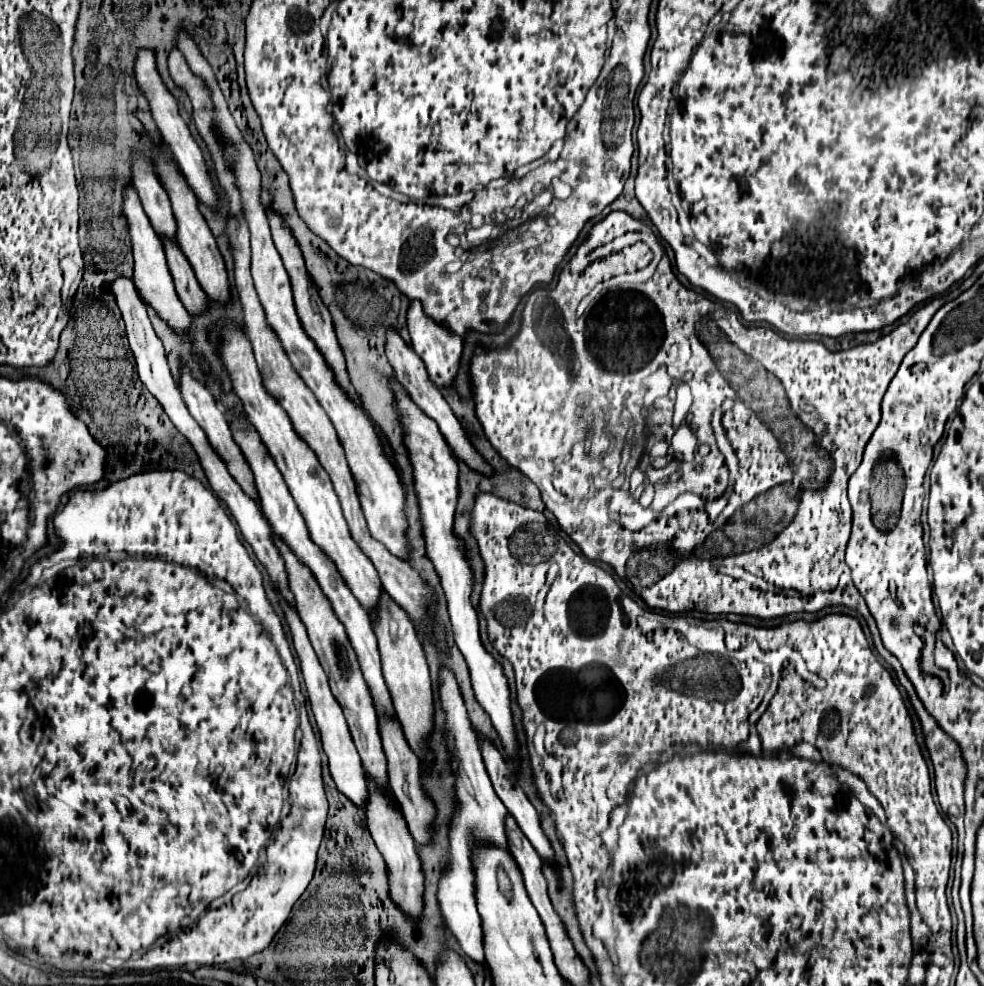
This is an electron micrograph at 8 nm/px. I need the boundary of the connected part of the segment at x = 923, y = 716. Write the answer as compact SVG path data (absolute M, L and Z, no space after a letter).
M896 661L894 671L896 671L900 683L904 685L904 689L906 689L906 693L908 693L908 697L910 697L910 701L912 701L912 705L914 705L918 717L920 717L920 721L922 721L922 729L924 729L924 735L926 735L926 747L928 747L928 751L930 751L930 759L932 759L932 765L934 765L938 801L940 801L940 805L942 805L942 811L944 811L944 813L948 815L948 819L956 825L958 837L960 837L960 841L962 841L962 837L964 837L964 781L966 781L966 761L964 761L962 749L960 749L960 745L936 723L936 719L930 717L930 713L926 711L924 703L922 703L920 697L916 695L914 685L912 685L910 679L906 677L906 673L904 673L902 665L900 665L900 661Z

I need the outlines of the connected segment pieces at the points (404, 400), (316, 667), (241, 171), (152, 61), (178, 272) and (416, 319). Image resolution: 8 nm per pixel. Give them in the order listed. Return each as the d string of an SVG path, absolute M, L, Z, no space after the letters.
M386 377L386 387L390 389L394 397L394 411L398 415L398 425L402 429L402 445L408 451L408 459L412 465L412 479L414 479L414 493L418 497L420 507L420 521L422 521L422 535L426 543L426 555L430 557L444 595L448 603L448 615L452 623L452 635L460 649L460 653L466 659L470 681L474 689L474 697L480 703L480 707L490 715L496 731L502 737L502 743L506 747L508 755L516 755L516 735L512 729L512 713L510 713L510 691L508 683L496 665L496 661L486 653L480 641L478 633L478 615L476 609L470 603L470 591L472 591L472 569L468 561L464 559L464 551L460 549L460 543L452 535L452 523L454 523L454 509L456 509L456 497L458 497L458 463L440 433L436 421L432 421L418 405L412 403L406 389L394 379Z
M274 589L276 597L278 597L278 603L284 611L284 619L290 627L290 635L292 635L292 643L294 643L294 649L296 649L296 655L300 659L300 669L302 669L302 675L304 675L304 683L306 683L306 691L308 691L308 699L310 699L310 705L312 705L312 713L316 717L316 725L320 729L320 737L322 737L322 747L324 747L324 753L328 755L328 761L330 761L330 773L332 773L332 779L338 787L338 791L342 791L354 805L358 805L360 809L364 809L364 803L366 803L366 781L364 781L364 767L362 767L362 761L360 761L360 755L356 751L356 745L350 737L350 729L346 725L346 719L344 719L344 713L342 713L342 707L338 705L336 697L332 695L330 691L330 685L326 681L326 673L322 673L322 665L310 645L310 639L308 639L308 633L306 633L306 627L302 625L296 609L282 597L282 593L278 589Z
M182 27L178 29L176 49L184 55L190 71L196 77L200 77L206 83L206 87L210 89L210 99L212 99L212 109L214 109L214 125L216 125L218 133L222 135L222 139L228 143L228 149L232 153L230 155L230 169L234 173L234 179L236 179L236 185L238 185L238 191L240 191L240 205L242 205L244 219L246 219L248 229L250 229L252 279L254 279L260 303L262 303L262 307L266 311L266 319L270 321L270 327L274 327L274 331L278 333L278 337L280 337L280 341L282 341L294 369L308 383L308 389L316 395L318 403L322 405L322 409L328 413L330 421L336 427L338 439L340 439L340 443L342 443L342 447L346 451L346 461L348 461L348 467L350 467L354 483L356 483L356 493L358 493L360 507L364 511L370 535L376 541L384 543L390 553L404 559L404 557L408 557L406 545L404 545L406 543L404 531L406 531L408 523L406 523L406 517L404 517L404 495L402 495L398 473L392 467L392 463L388 461L388 457L384 453L384 447L382 447L382 441L380 441L370 417L346 393L346 389L342 389L342 385L336 381L332 367L328 365L324 355L318 353L318 347L306 335L306 331L304 331L304 327L302 327L302 323L298 319L298 313L296 313L296 307L294 307L294 301L292 301L290 279L288 279L288 273L286 273L286 269L282 265L282 259L280 259L278 251L274 249L270 227L268 227L268 221L266 221L266 213L264 213L262 203L260 203L260 195L262 195L260 171L256 167L250 145L244 141L240 129L236 127L236 123L234 123L234 119L230 115L228 103L226 103L226 99L224 99L224 95L222 95L222 91L218 87L214 69L210 67L210 63L202 55L202 51L200 51L198 43L192 39L192 35L186 33L186 29L182 29Z
M140 47L136 51L136 59L134 59L134 77L138 81L138 89L142 91L142 95L148 99L150 103L150 113L156 121L156 127L164 139L164 143L170 147L180 171L184 173L186 181L190 183L190 187L194 187L194 193L196 197L200 197L202 203L214 207L216 205L216 189L214 189L214 183L210 181L210 175L208 175L208 169L204 165L204 157L202 157L202 151L198 149L196 141L192 139L186 123L182 121L180 113L178 113L178 105L176 105L176 99L168 93L168 89L164 87L162 83L162 77L156 69L156 57L154 57L154 51L148 49L148 47Z
M162 239L162 245L164 245L168 269L172 273L178 297L184 301L184 307L192 315L204 311L204 307L206 307L206 295L204 295L202 287L198 285L198 281L194 277L194 271L190 267L188 259L184 257L182 249L172 239Z
M410 301L406 319L408 319L410 339L412 339L412 349L424 361L430 379L438 387L442 387L442 385L448 387L454 381L454 375L458 371L458 361L460 361L460 353L462 353L462 337L458 337L456 333L450 333L450 329L446 325L430 319L420 301Z

